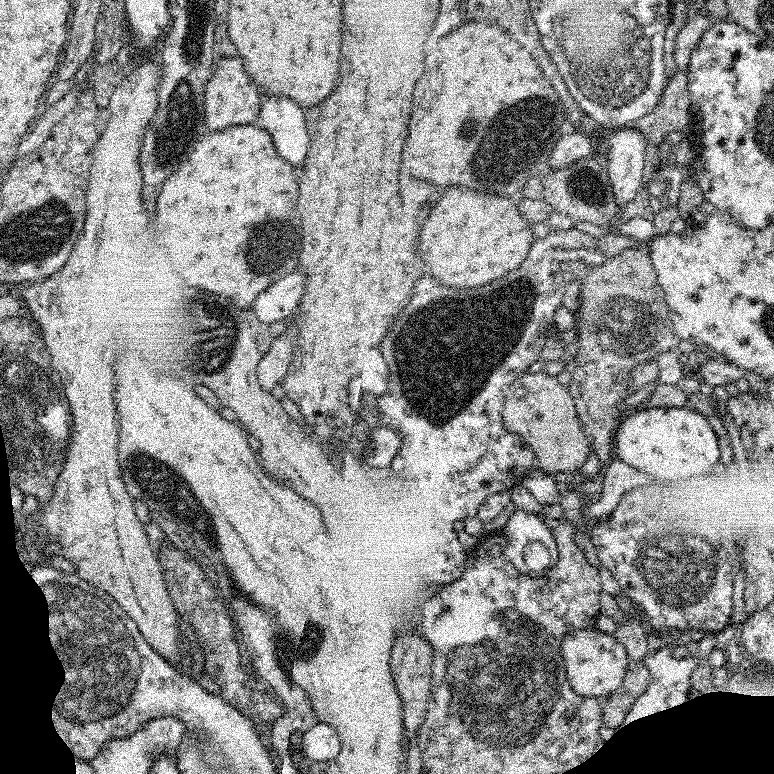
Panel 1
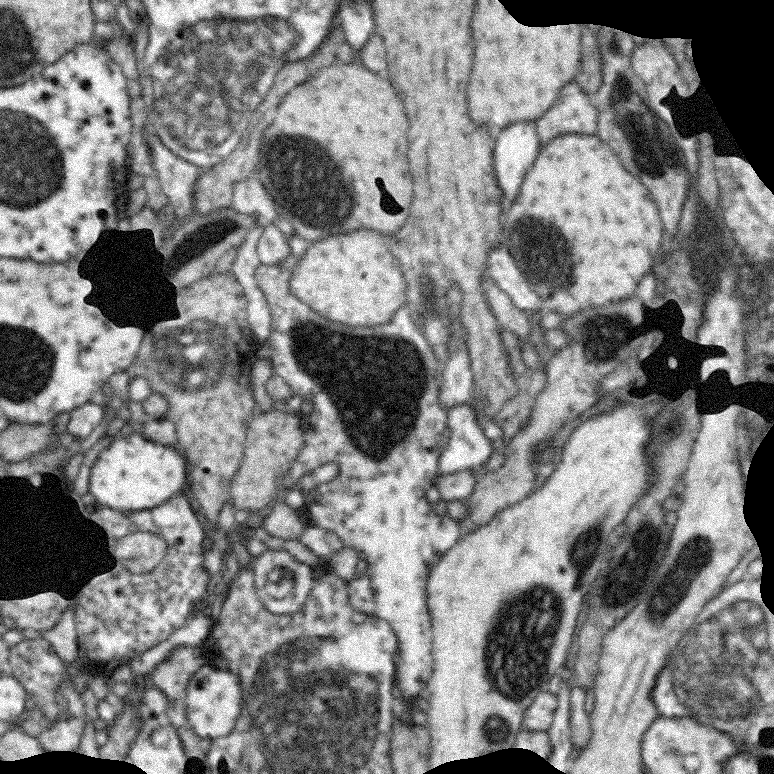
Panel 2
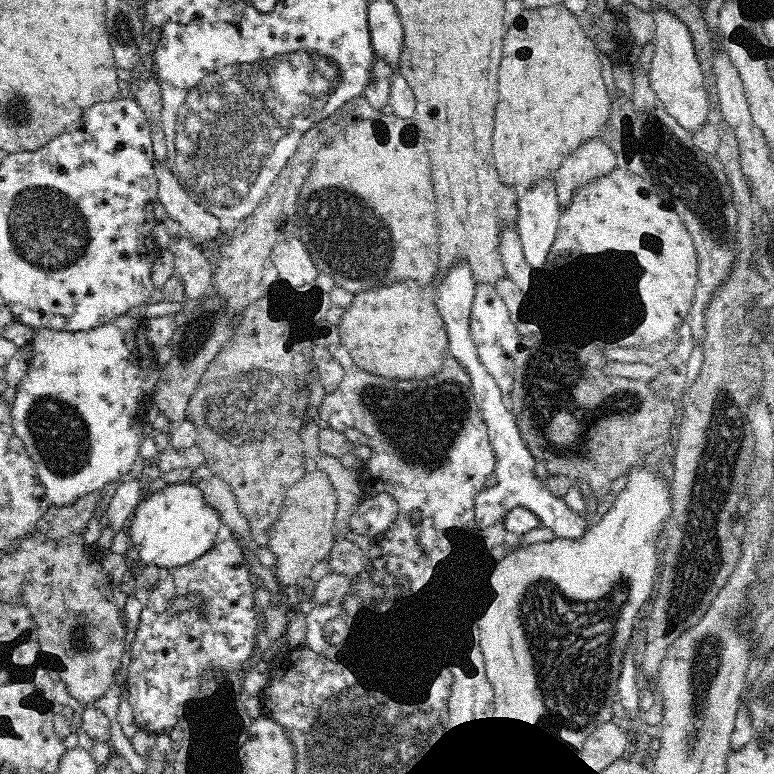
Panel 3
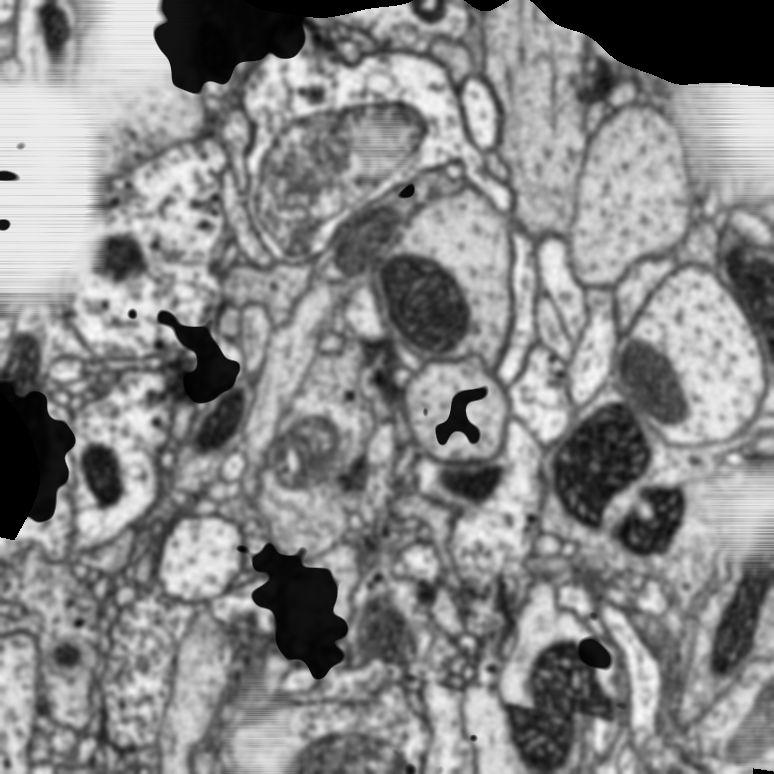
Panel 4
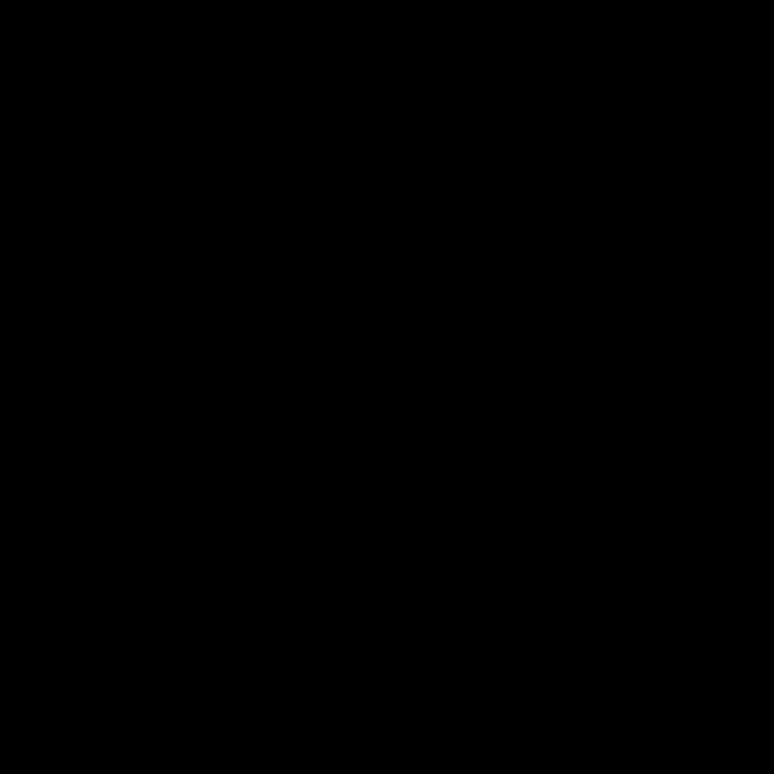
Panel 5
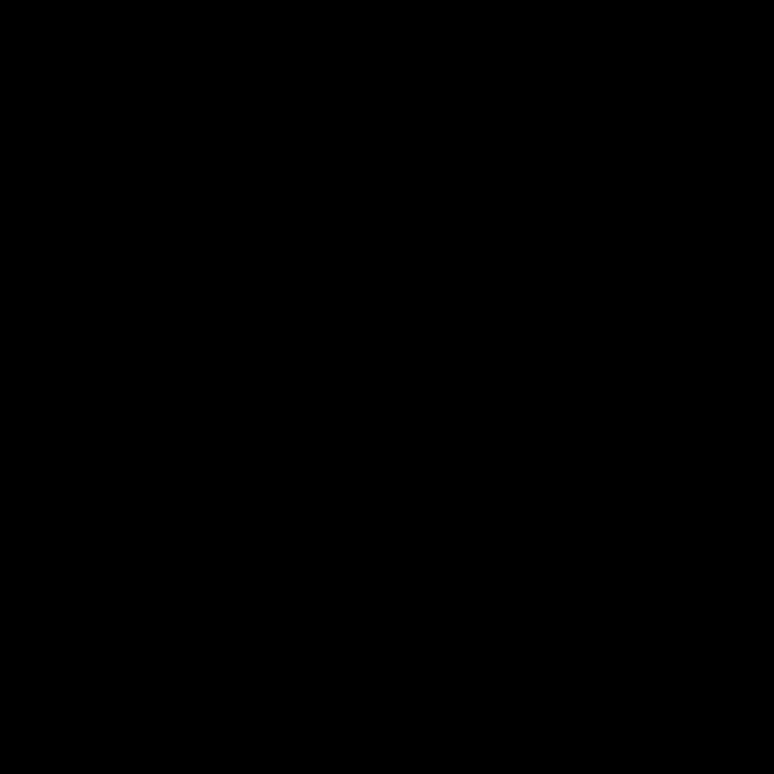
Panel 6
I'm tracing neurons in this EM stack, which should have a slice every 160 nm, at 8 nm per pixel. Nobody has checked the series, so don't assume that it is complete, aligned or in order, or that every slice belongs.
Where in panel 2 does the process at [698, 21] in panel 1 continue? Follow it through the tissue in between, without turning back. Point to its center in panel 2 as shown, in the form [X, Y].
[118, 48]

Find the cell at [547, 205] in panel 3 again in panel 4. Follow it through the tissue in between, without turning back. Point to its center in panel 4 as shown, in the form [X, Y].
[591, 360]

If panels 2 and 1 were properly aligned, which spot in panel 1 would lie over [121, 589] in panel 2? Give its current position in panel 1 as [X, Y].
[694, 551]

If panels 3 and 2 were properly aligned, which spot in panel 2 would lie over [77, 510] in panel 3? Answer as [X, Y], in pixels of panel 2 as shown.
[31, 441]

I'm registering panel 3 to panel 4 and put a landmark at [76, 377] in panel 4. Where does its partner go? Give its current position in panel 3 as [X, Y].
[23, 349]

